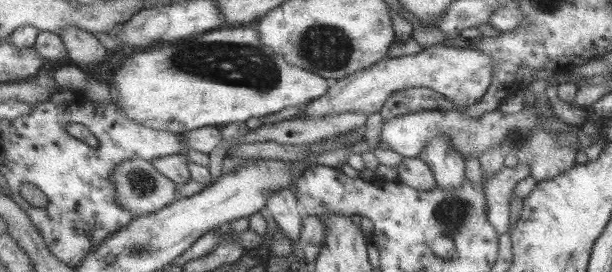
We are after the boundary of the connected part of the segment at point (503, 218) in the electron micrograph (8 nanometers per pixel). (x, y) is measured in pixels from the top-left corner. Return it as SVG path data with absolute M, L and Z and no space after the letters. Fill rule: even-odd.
M516 164L515 167L502 167L495 175L487 177L483 183L483 194L486 196L487 220L500 236L509 229L509 196L518 181L529 177L527 164Z

